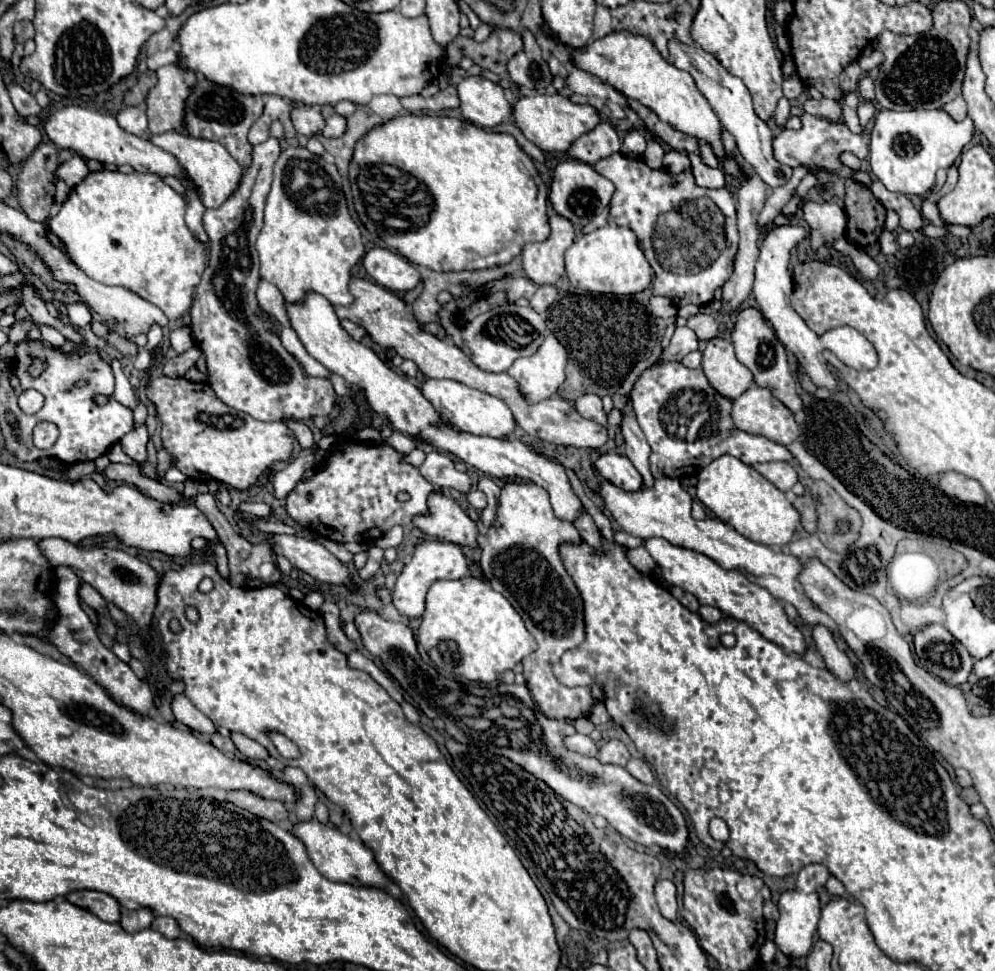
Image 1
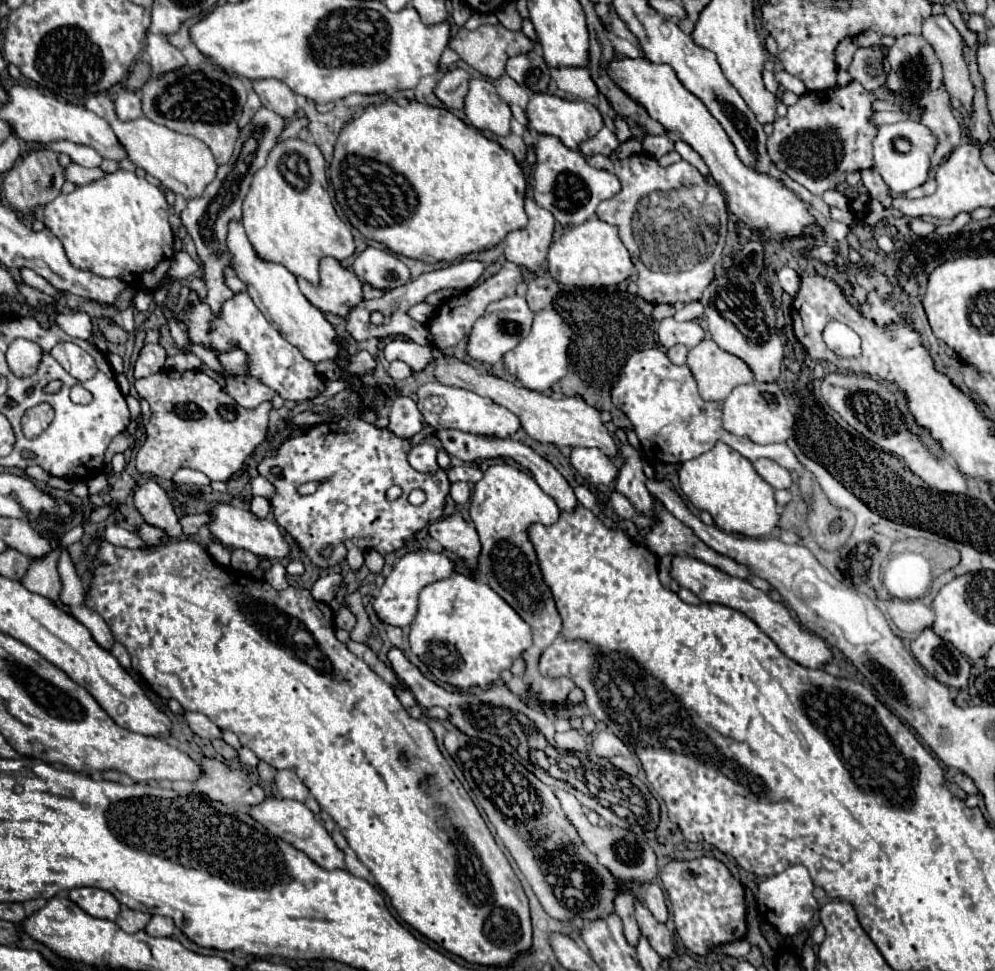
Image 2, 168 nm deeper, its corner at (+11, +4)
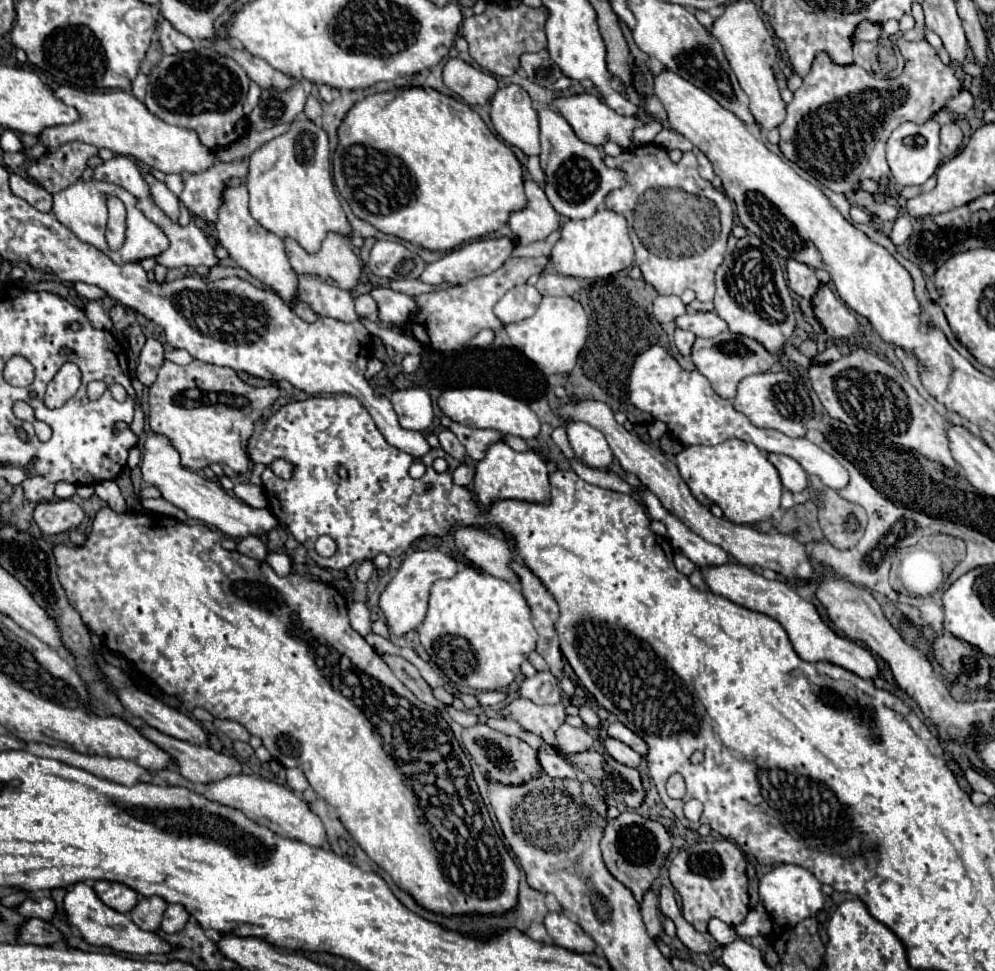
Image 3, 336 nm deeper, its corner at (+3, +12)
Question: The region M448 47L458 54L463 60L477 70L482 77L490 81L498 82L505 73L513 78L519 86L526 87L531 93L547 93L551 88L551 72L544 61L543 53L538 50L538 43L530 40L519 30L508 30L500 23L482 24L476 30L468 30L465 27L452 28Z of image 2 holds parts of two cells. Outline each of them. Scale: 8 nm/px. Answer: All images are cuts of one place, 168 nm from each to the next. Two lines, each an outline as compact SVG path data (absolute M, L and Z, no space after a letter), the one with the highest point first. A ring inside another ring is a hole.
M496 23L494 25L482 24L476 30L454 27L452 28L448 47L458 54L459 59L461 58L466 64L477 70L482 77L498 82L499 78L505 74L505 66L509 58L538 50L538 43L527 38L521 29L512 31L502 26L502 24Z
M540 50L519 54L507 60L505 73L531 93L547 93L551 88L551 72Z

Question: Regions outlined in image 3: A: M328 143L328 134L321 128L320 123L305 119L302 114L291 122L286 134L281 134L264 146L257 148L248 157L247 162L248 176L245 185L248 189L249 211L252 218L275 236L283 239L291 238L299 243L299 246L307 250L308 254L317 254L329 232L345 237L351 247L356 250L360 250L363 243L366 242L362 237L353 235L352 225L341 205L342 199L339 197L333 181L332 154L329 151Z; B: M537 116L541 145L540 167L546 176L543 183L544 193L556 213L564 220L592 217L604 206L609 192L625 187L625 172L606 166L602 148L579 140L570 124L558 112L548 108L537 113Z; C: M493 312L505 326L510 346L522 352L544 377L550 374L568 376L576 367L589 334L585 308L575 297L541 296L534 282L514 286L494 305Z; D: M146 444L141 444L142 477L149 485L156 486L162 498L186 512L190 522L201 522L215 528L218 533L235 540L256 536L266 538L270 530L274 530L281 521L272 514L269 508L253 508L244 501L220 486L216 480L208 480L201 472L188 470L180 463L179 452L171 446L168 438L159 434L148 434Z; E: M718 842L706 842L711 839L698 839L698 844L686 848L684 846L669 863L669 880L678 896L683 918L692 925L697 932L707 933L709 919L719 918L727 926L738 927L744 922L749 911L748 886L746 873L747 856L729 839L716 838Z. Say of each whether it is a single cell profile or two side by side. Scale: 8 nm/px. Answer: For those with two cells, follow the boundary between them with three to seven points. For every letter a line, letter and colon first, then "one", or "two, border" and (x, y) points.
A: one
B: one
C: two, border (543, 297), (531, 315), (520, 321), (512, 322), (505, 327)
D: one
E: one

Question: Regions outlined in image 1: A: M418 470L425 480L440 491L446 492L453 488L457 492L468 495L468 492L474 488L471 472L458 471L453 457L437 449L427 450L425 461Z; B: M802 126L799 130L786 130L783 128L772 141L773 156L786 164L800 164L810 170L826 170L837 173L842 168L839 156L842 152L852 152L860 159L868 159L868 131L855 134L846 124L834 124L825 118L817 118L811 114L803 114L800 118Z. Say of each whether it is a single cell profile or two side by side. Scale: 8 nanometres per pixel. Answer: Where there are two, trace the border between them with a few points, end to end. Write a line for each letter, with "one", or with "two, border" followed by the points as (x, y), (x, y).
A: one
B: one

